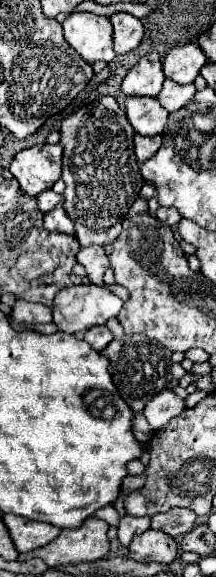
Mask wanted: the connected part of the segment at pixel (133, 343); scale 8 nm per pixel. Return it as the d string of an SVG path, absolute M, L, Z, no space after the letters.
M133 334L123 340L113 340L101 354L111 360L109 372L113 376L113 382L135 412L143 412L145 404L155 394L169 388L169 384L173 380L173 376L171 376L171 364L173 364L171 354L173 352L169 348L165 348L163 344L159 344L157 340L149 340L143 334Z

